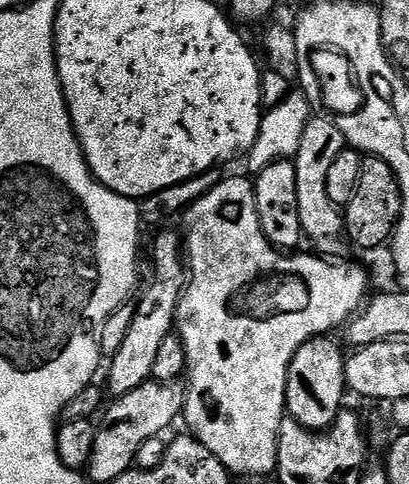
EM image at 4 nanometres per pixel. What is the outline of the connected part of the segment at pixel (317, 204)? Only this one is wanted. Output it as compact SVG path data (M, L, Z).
M311 117L308 128L304 128L304 137L300 139L300 148L298 155L292 159L296 168L296 197L300 203L300 224L302 225L303 235L307 239L310 238L314 242L326 242L329 238L334 238L337 234L341 235L344 230L344 214L339 207L332 204L332 200L328 200L328 172L331 165L336 160L336 156L340 156L340 152L347 149L348 143L342 134L342 129L338 127L337 121L332 117L318 118Z

